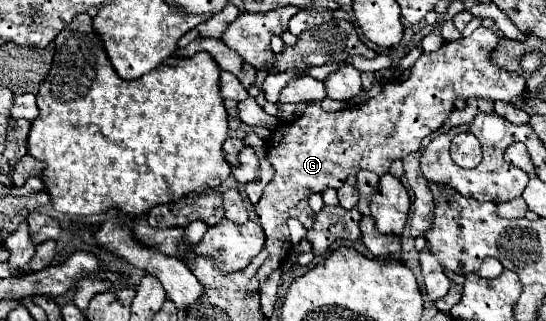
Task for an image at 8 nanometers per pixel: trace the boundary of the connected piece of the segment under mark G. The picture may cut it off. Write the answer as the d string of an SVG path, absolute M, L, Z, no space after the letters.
M480 26L468 38L444 42L436 52L422 54L418 58L418 62L414 64L414 68L410 70L410 76L406 80L386 82L384 88L380 90L380 94L370 98L368 102L364 102L360 106L350 106L350 108L346 108L342 112L334 112L334 114L324 112L318 102L310 102L306 112L300 118L296 118L294 122L284 122L274 130L274 136L268 140L268 160L274 166L276 174L270 180L270 184L266 186L266 190L254 210L256 222L262 226L262 230L266 234L264 248L268 250L266 262L256 272L256 278L260 284L264 284L268 280L268 276L280 268L280 262L290 254L292 244L290 244L290 234L288 234L288 226L286 226L288 210L292 206L296 206L302 198L308 198L310 194L322 192L326 188L340 188L346 182L348 174L356 174L362 168L368 168L374 174L382 176L384 172L388 172L392 160L406 158L410 152L416 152L420 148L420 142L426 136L430 136L432 132L436 132L446 122L446 118L450 116L450 110L454 110L456 98L490 98L492 102L502 100L502 102L516 102L516 104L522 102L522 94L524 94L524 86L526 86L524 76L520 76L516 72L506 72L490 62L490 52L494 50L498 40L500 38L494 30Z

